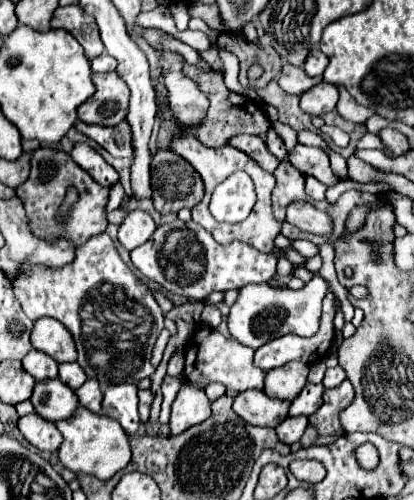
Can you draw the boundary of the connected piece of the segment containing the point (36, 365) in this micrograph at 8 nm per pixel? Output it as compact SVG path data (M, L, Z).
M32 349L32 351L22 359L22 365L24 365L24 369L26 369L36 381L58 377L58 363L56 363L52 357L48 357L46 353L42 353L42 351Z

